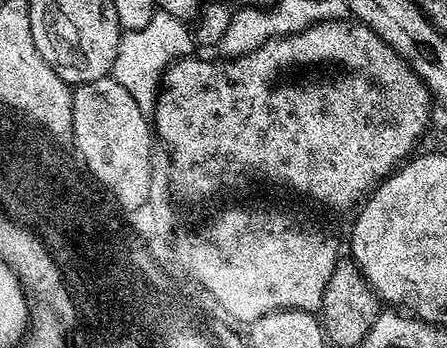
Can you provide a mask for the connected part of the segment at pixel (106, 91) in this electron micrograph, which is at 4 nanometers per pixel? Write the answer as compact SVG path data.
M108 75L101 79L93 79L84 85L74 86L71 94L73 99L73 127L70 136L75 137L76 154L87 159L91 167L106 185L114 192L115 200L122 201L122 206L137 208L143 202L143 197L152 195L151 187L151 137L153 141L153 125L148 114L141 107L137 107L137 99L121 87L114 77Z

